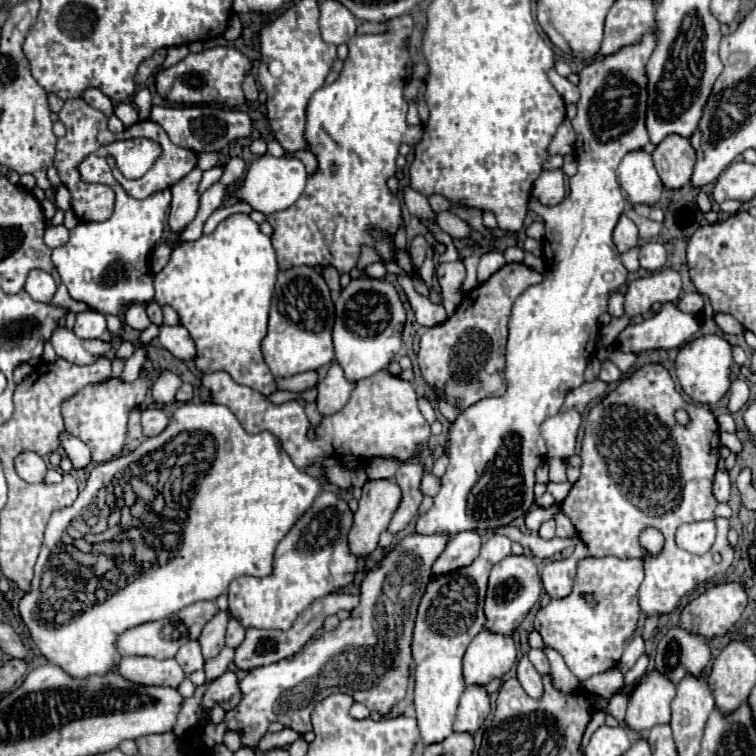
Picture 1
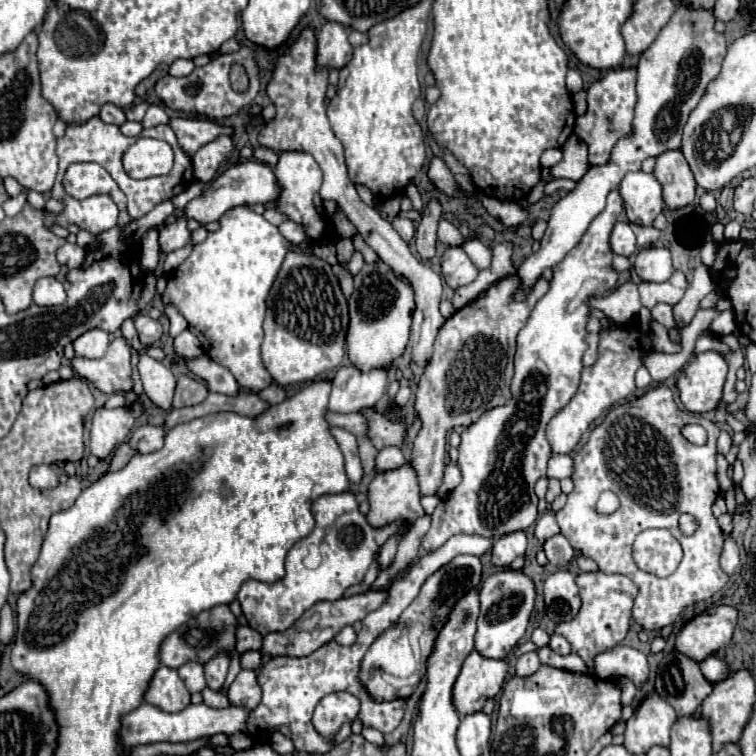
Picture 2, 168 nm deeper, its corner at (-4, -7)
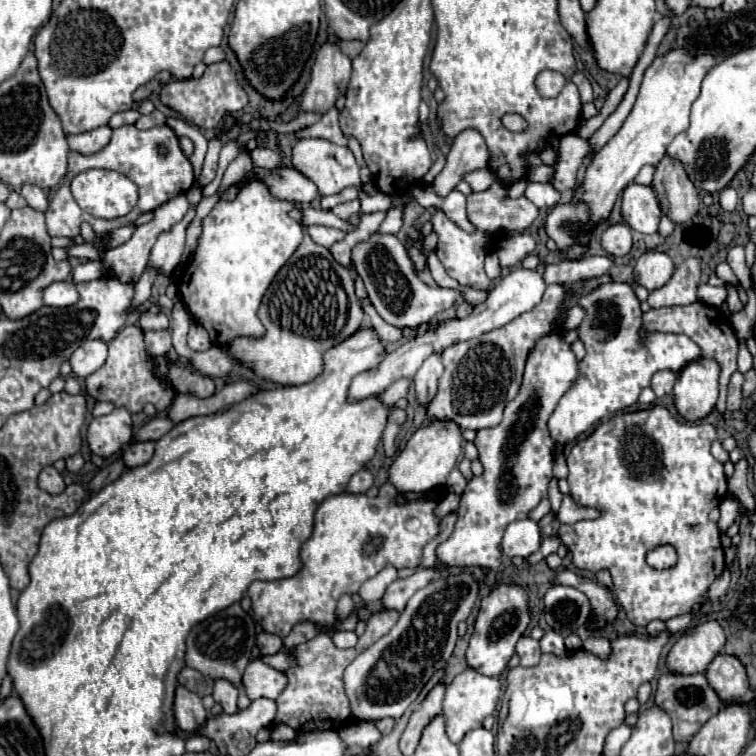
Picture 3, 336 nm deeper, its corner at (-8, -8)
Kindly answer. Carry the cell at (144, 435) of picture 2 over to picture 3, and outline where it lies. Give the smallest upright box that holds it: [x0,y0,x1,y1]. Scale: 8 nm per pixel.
[123,441,155,469]

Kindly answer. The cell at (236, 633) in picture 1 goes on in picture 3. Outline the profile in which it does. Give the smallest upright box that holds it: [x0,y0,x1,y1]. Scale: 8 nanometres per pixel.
[257,633,283,655]

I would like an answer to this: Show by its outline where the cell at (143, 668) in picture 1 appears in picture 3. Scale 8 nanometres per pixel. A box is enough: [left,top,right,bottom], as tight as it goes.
[175,685,207,735]

